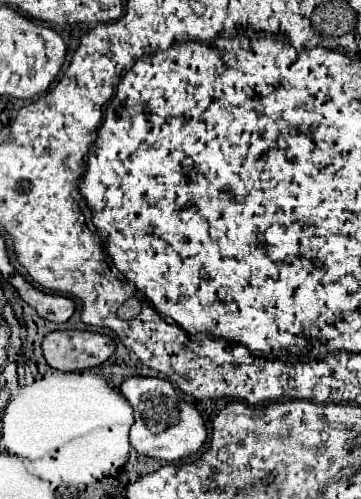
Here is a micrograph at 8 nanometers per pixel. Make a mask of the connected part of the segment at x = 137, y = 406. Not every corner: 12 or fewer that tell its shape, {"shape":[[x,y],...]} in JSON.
{"shape":[[128,378],[130,444],[174,462],[196,454],[206,426],[162,378]]}

